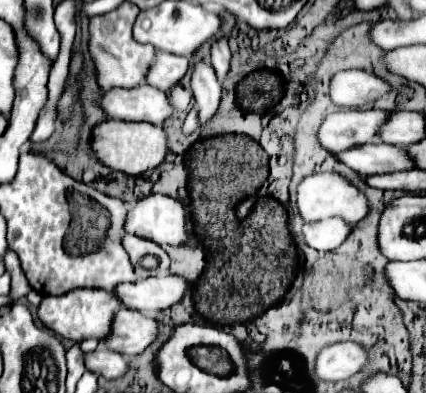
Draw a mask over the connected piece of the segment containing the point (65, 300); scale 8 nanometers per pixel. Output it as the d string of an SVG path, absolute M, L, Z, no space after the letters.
M74 289L66 295L60 295L60 297L46 295L38 307L38 317L46 327L50 327L60 337L66 337L72 341L84 341L90 337L96 341L100 341L100 339L104 341L106 337L112 335L114 315L120 307L122 307L122 301L118 299L118 295L114 295L110 291Z

